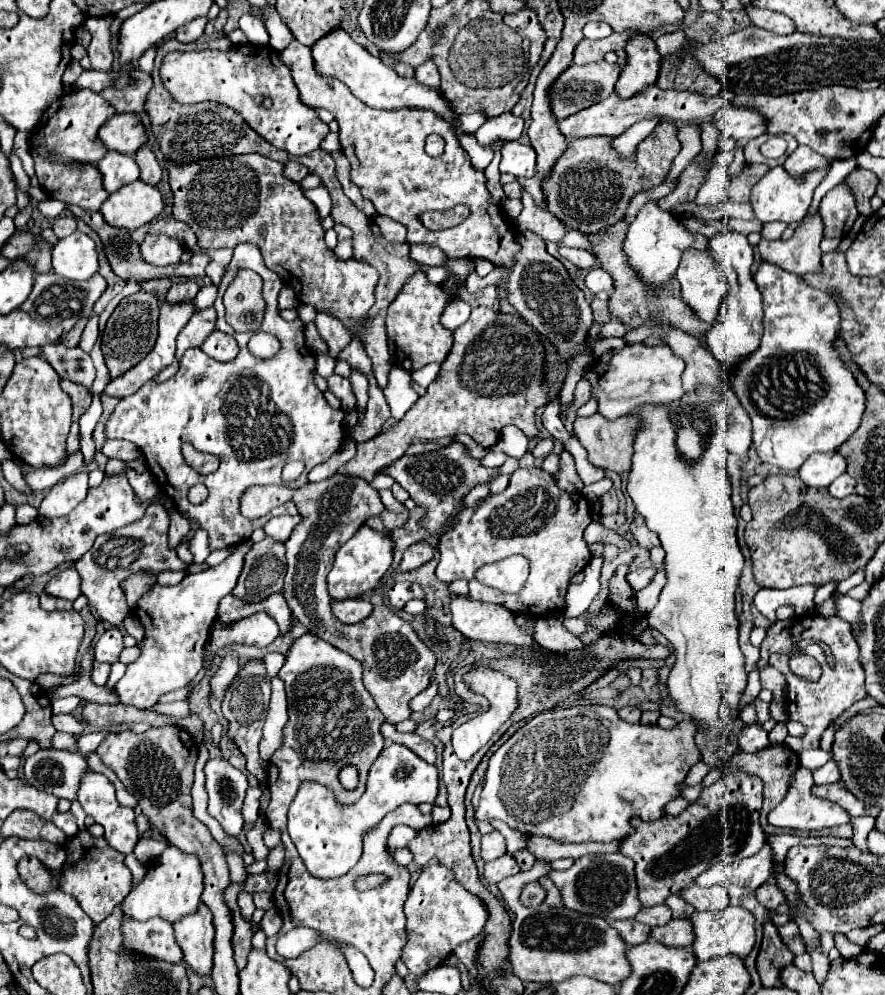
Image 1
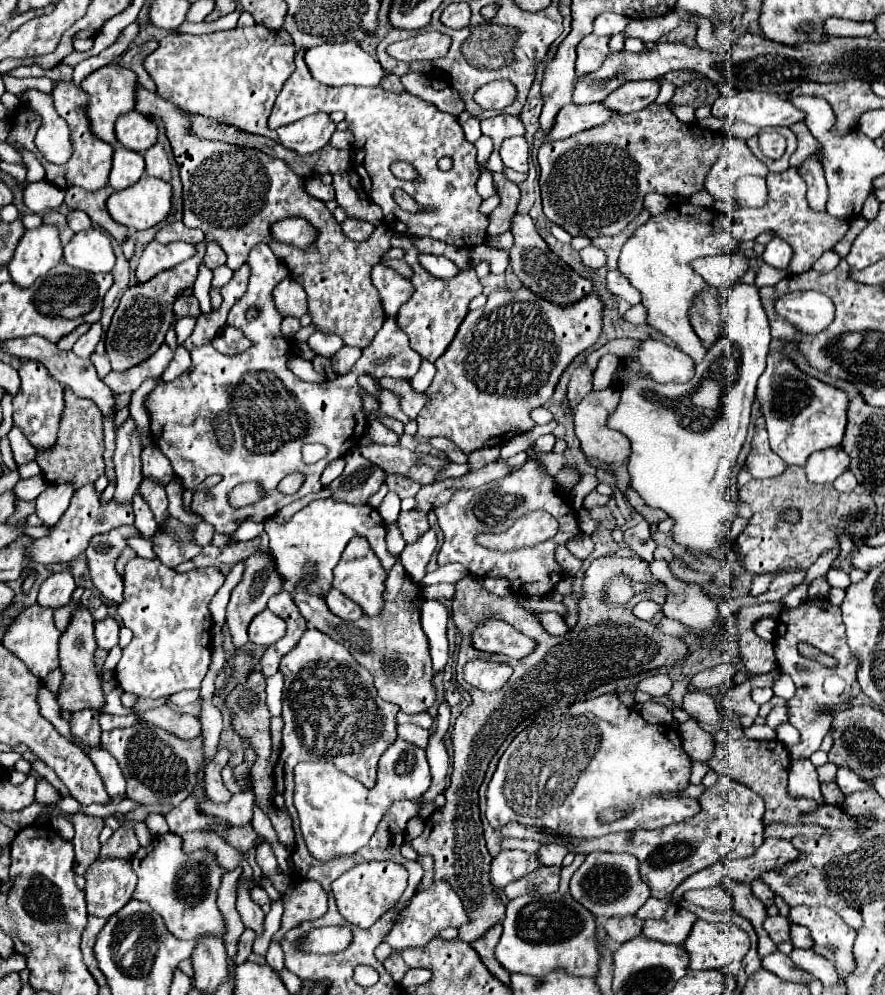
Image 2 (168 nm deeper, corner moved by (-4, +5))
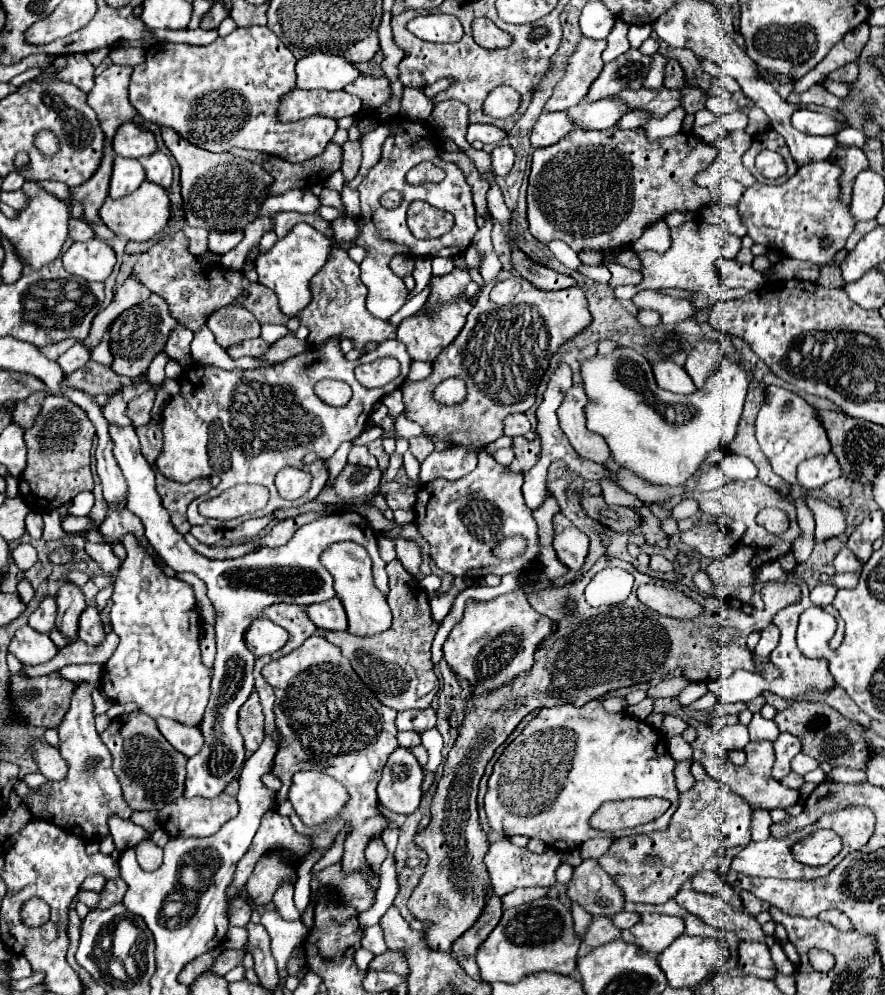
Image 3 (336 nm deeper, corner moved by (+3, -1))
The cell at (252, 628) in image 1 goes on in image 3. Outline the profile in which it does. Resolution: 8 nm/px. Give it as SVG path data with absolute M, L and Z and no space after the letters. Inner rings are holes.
M258 618L246 630L244 640L246 640L248 650L254 656L266 656L266 654L274 654L276 650L280 650L286 644L288 632L276 626L274 622L270 622L268 618Z

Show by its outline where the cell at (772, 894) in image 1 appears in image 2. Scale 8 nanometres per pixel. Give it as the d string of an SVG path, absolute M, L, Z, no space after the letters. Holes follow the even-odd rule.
M761 878L753 880L753 882L751 882L751 888L753 888L753 894L755 894L765 906L773 906L773 892L771 892L771 888L769 888Z

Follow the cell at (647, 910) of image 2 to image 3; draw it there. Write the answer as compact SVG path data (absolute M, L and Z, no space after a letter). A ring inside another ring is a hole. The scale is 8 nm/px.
M618 912L616 916L612 916L612 922L616 924L616 928L620 928L620 930L624 930L624 928L632 928L636 922L640 920L640 914L636 914L636 912Z

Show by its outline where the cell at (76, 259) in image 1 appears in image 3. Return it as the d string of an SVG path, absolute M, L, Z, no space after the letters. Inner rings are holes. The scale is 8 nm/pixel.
M92 238L88 242L74 242L62 254L62 262L66 272L74 276L104 282L114 270L116 254L104 240Z

